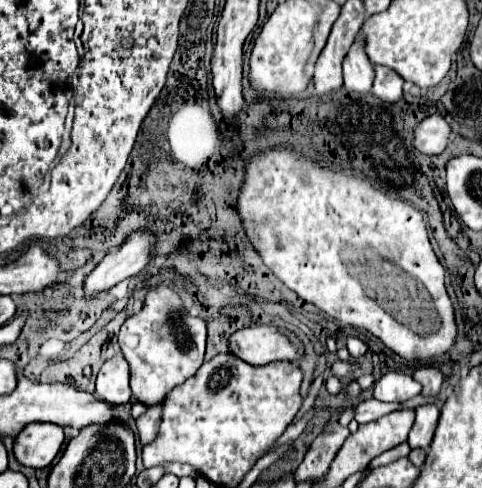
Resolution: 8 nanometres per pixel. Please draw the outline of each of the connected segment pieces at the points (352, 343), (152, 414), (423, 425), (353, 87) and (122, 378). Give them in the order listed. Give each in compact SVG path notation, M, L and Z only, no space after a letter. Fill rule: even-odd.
M349 335L349 337L347 337L347 349L349 349L351 357L353 357L353 359L357 359L357 357L365 355L365 351L367 351L367 345L365 345L361 339L357 339L357 337Z
M161 403L159 405L149 405L147 411L137 417L137 431L139 439L143 445L151 443L159 431L159 421L161 421Z
M423 405L423 407L415 409L415 425L409 433L411 449L429 447L433 433L435 433L435 427L437 427L437 421L439 421L439 407Z
M363 33L357 35L355 43L351 45L349 53L343 61L343 77L345 77L345 89L347 91L359 91L369 93L373 85L373 65L363 49Z
M115 355L103 363L97 375L97 395L113 405L125 405L131 401L129 365L123 355Z

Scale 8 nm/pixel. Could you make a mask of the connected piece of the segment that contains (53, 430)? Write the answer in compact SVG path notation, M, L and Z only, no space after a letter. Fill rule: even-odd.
M31 423L15 437L13 455L21 465L43 469L53 463L63 441L63 427L55 423Z

